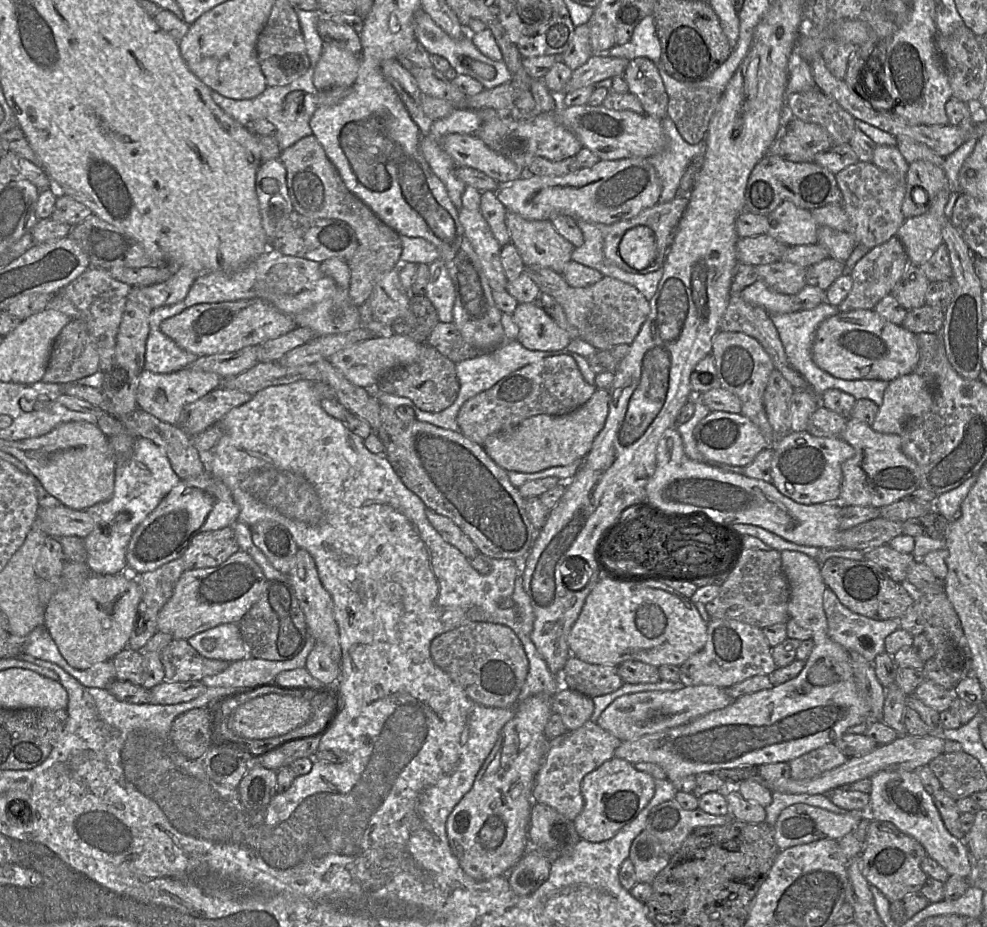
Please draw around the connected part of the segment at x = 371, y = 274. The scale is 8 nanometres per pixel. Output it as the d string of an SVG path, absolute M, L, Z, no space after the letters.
M313 135L304 137L280 152L279 160L286 168L288 194L293 211L309 218L336 219L349 224L357 236L359 247L348 261L351 271L349 297L356 306L369 299L376 277L400 264L400 235L384 224L356 195L345 186L338 171Z

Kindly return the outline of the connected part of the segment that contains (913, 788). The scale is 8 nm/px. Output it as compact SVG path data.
M882 771L871 779L869 814L872 820L894 824L902 833L917 840L929 858L935 860L949 874L968 879L971 873L967 848L945 827L932 795L922 785L917 771Z

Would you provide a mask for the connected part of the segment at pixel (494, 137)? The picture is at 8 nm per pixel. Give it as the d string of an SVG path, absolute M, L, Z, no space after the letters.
M494 110L477 111L483 125L476 135L493 151L516 163L525 173L532 157L542 157L551 162L576 156L583 147L578 138L555 118L554 113L540 114L532 120L513 121Z

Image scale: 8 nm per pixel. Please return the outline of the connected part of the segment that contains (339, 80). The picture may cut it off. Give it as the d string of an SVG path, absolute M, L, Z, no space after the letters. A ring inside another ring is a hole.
M324 45L314 70L313 85L318 92L351 87L357 78L359 65L359 55L333 45Z

